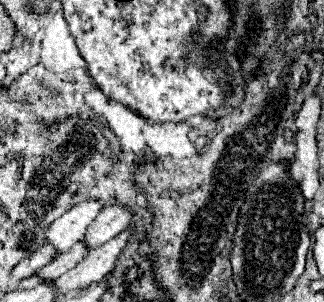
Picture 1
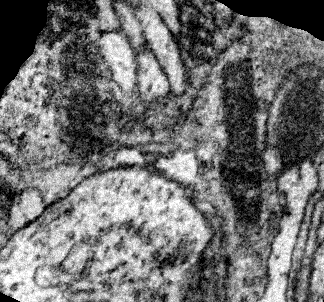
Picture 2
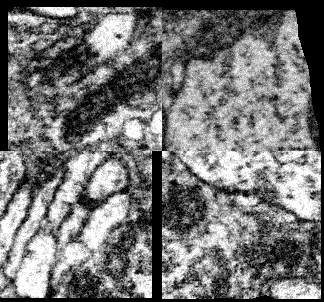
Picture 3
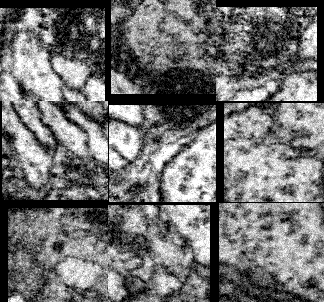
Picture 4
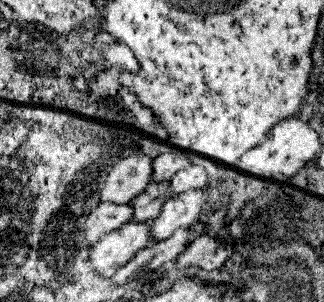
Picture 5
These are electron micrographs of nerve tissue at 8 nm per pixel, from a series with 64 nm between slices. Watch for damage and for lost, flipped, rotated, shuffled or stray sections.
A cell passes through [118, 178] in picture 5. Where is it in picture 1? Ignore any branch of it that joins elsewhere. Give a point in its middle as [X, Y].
[63, 233]

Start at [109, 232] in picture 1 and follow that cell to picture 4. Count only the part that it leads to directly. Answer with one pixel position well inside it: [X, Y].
[125, 140]

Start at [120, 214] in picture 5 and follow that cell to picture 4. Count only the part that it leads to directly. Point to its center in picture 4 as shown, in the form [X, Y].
[73, 72]

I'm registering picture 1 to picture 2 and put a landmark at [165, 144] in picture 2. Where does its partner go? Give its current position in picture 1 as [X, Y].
[162, 159]

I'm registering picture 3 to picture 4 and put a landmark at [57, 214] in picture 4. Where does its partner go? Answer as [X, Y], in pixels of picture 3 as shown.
[51, 115]

